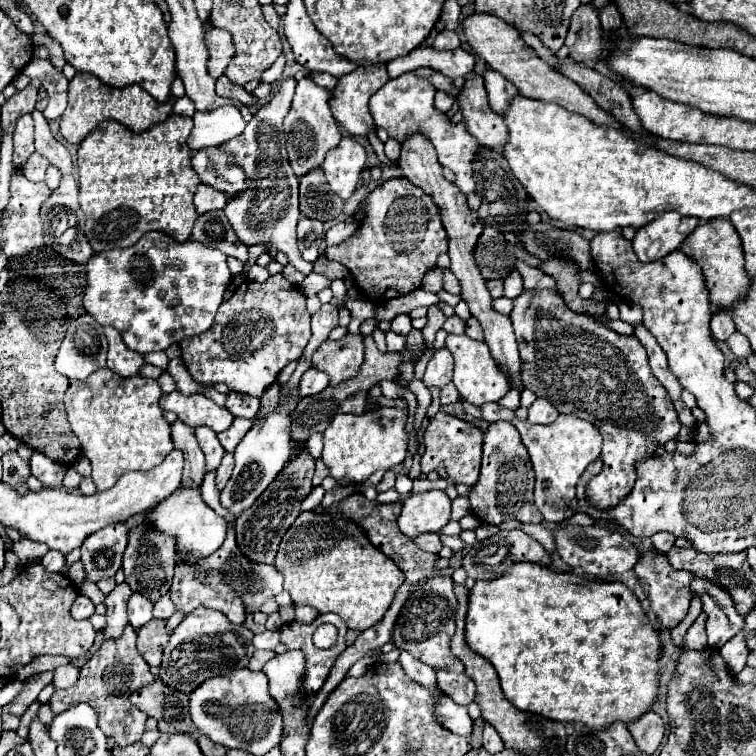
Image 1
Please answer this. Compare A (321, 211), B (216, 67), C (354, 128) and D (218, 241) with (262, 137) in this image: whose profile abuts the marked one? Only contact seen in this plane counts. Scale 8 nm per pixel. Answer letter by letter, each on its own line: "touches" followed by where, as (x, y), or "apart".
A: touches (298, 198)
B: apart
C: apart
D: touches (233, 229)

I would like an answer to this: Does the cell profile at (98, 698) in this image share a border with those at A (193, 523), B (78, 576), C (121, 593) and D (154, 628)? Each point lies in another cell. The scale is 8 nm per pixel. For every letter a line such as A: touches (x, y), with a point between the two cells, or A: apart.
A: apart
B: apart
C: touches (119, 635)
D: touches (140, 653)

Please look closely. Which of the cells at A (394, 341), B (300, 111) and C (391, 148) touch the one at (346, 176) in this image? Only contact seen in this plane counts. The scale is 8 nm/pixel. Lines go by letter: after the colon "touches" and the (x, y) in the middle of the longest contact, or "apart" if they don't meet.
A: apart
B: touches (330, 149)
C: apart

